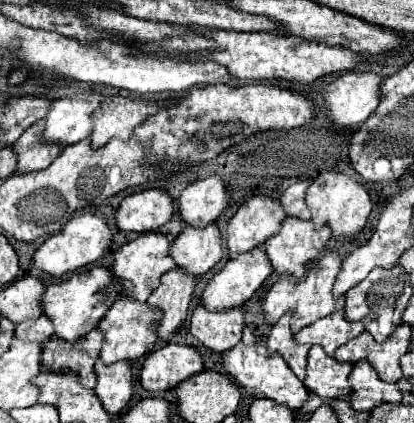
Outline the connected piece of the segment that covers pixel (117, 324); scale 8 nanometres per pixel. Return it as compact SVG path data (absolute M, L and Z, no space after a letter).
M132 297L118 299L98 325L104 331L104 345L100 351L100 359L104 363L114 363L120 359L136 359L136 357L142 357L146 351L152 351L152 347L158 341L160 317L162 317L162 311L156 307L150 307L148 303L136 301Z

